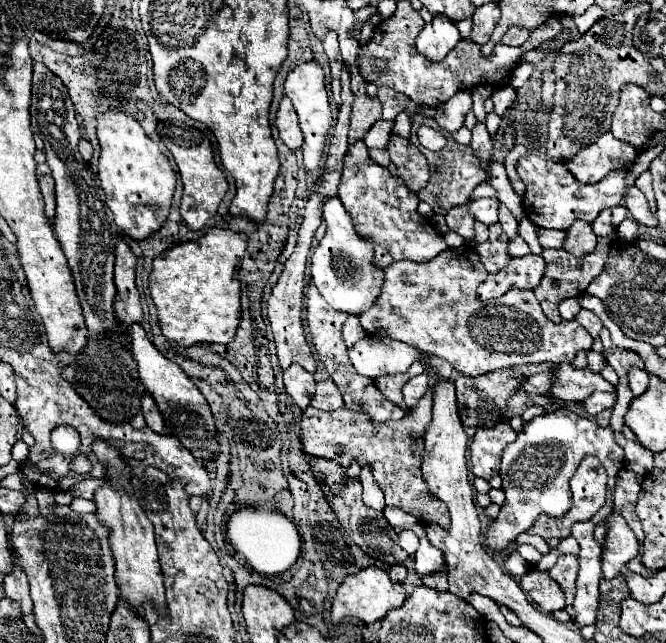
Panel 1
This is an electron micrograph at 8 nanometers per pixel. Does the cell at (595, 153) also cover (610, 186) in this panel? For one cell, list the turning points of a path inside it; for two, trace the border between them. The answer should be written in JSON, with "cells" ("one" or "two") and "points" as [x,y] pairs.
{"cells":"two","points":[[577,180],[582,184],[595,184],[603,180],[611,171],[619,171],[619,169],[623,169],[623,167],[631,164]]}

